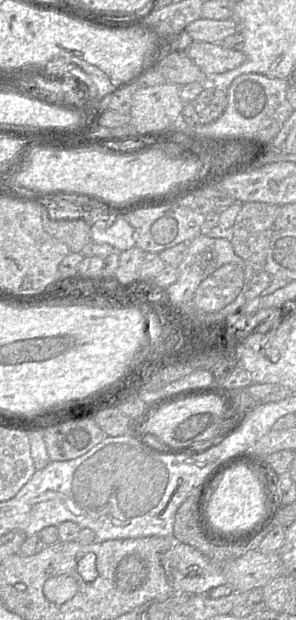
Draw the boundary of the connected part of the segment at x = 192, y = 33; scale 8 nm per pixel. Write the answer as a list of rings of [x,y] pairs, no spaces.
[[[200,18],[191,22],[182,33],[185,41],[221,43],[226,37],[238,32],[238,24],[233,19],[211,20]]]

